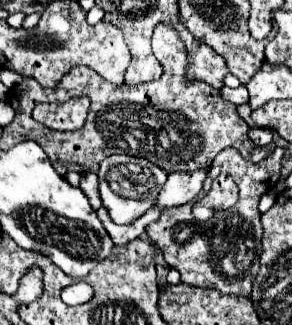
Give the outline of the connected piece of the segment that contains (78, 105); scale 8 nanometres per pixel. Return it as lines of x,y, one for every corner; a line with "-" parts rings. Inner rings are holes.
86,96
70,98
64,104
38,104
32,112
34,120
52,130
80,130
86,122
90,100

